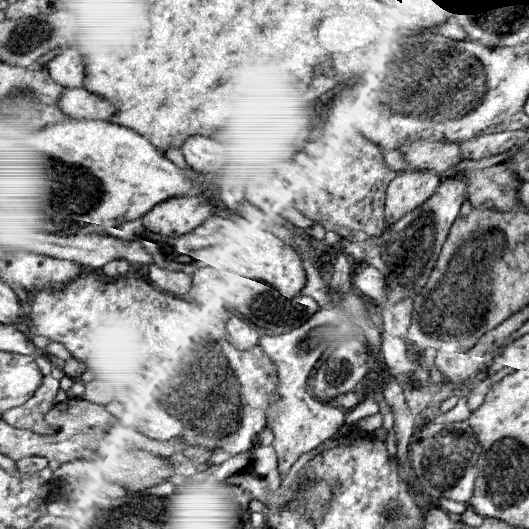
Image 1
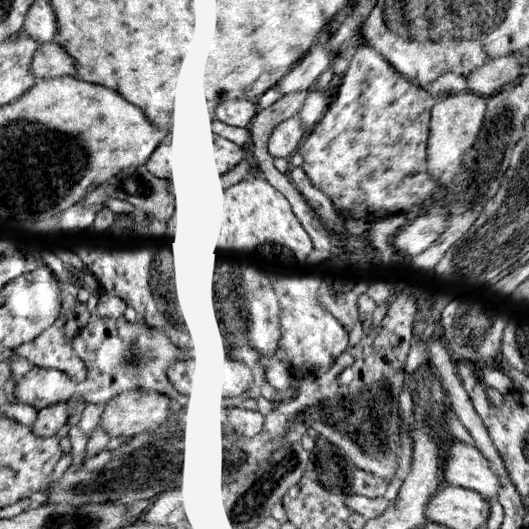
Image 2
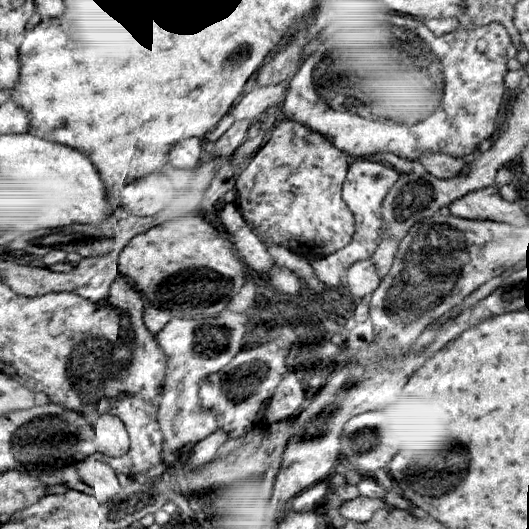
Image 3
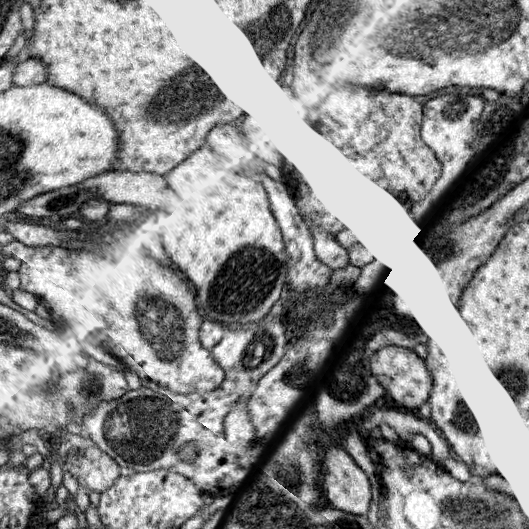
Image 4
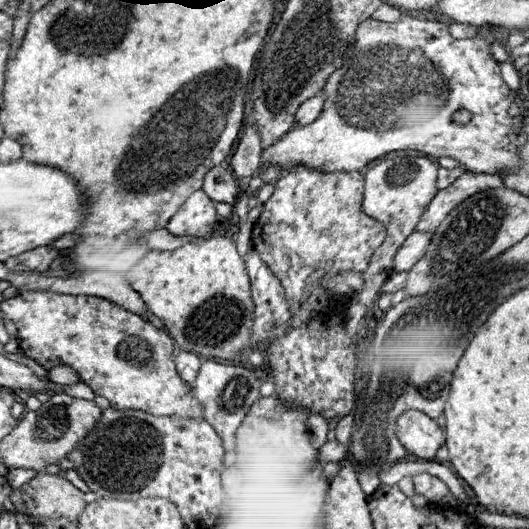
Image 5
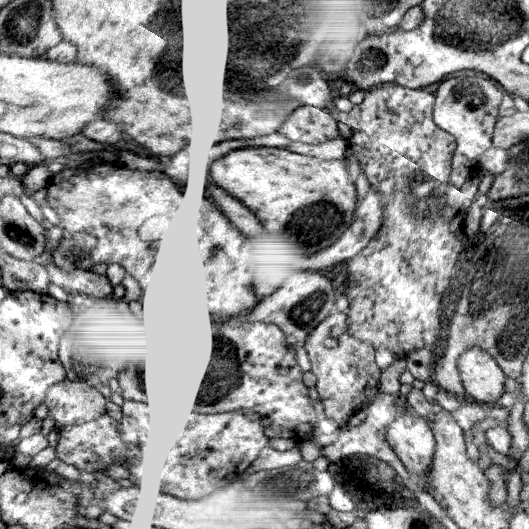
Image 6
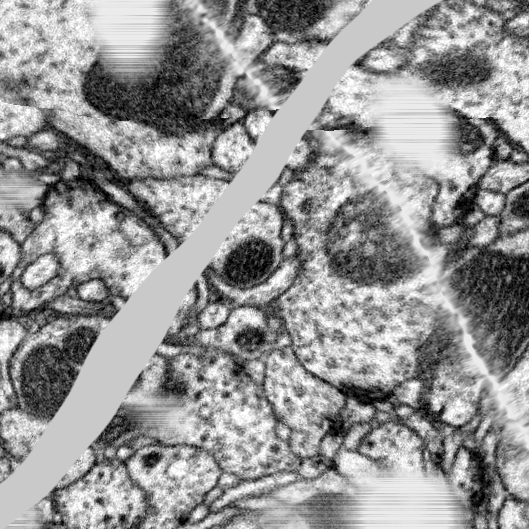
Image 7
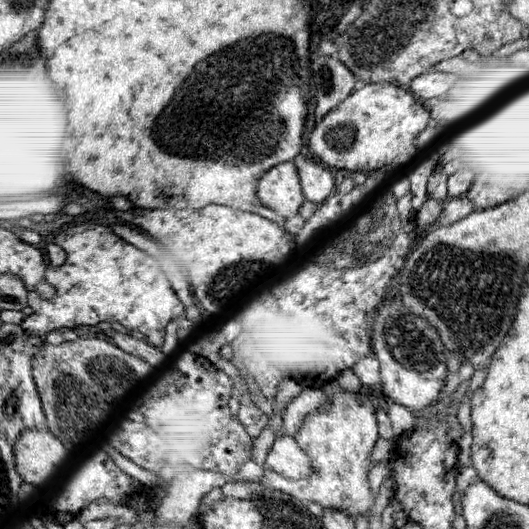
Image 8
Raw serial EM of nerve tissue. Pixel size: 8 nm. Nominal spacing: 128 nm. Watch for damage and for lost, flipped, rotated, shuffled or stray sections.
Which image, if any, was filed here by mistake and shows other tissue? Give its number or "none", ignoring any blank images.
none

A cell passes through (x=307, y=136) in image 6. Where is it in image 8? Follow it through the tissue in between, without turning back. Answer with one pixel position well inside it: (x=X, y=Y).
(x=281, y=193)

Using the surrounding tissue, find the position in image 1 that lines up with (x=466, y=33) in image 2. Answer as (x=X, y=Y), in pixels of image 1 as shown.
(x=440, y=119)

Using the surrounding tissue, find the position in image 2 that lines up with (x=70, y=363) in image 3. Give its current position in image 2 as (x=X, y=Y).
(x=155, y=262)

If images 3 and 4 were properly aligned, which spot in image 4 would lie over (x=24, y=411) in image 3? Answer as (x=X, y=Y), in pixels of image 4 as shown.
(x=114, y=394)

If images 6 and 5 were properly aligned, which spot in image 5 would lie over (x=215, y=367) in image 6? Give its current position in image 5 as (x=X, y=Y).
(x=139, y=449)

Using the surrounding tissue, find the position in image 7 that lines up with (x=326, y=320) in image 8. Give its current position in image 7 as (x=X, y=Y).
(x=370, y=346)

